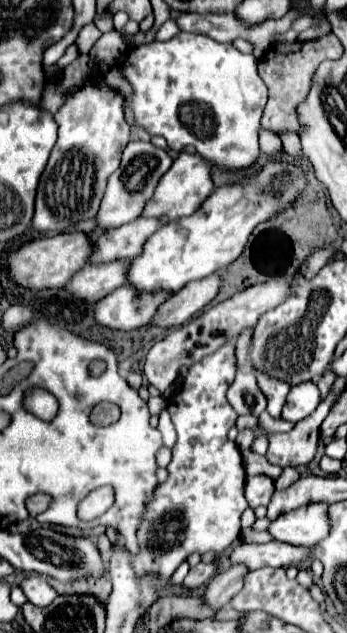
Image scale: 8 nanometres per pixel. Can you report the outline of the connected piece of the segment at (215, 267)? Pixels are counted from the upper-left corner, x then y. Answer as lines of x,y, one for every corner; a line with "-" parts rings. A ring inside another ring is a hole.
283,160
267,162
257,176
249,176
241,184
215,188
195,214
163,224
163,228
147,240
141,256
131,260
129,282
141,290
177,292
187,282
207,278
227,268
239,258
239,252
243,252
255,224
267,222
271,216
283,212
303,188
307,188
303,168

